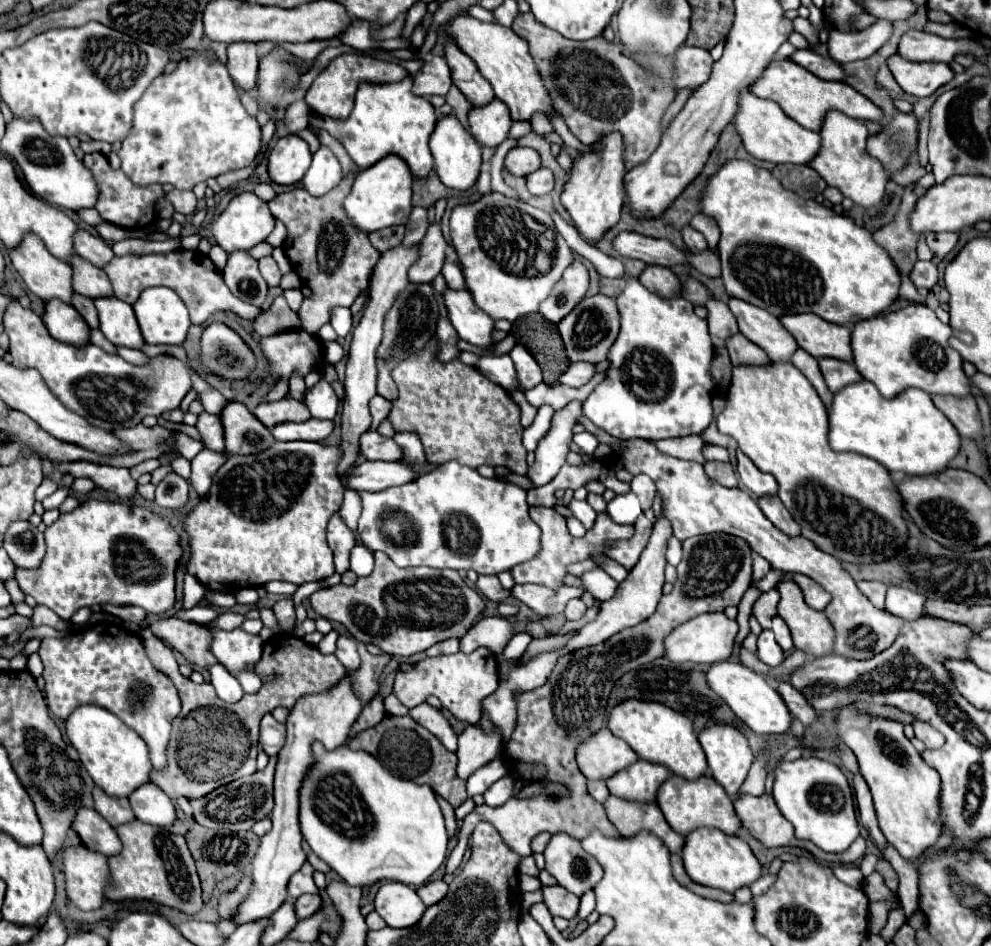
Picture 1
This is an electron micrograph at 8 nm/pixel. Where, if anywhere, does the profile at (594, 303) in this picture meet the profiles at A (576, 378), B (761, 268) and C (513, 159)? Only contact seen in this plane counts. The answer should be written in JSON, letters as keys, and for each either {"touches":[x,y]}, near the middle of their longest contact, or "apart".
{"A":{"touches":[583,361]},"B":"apart","C":"apart"}

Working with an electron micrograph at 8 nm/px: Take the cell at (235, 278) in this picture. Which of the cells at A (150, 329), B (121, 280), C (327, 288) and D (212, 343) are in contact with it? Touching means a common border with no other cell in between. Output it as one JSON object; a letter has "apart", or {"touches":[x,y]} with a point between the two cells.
{"A":"apart","B":{"touches":[236,295]},"C":"apart","D":"apart"}

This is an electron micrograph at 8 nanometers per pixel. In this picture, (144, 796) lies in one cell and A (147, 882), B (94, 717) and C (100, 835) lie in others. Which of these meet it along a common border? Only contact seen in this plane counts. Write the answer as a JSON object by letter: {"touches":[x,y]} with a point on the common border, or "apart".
{"A":{"touches":[153,824]},"B":{"touches":[138,787]},"C":"apart"}

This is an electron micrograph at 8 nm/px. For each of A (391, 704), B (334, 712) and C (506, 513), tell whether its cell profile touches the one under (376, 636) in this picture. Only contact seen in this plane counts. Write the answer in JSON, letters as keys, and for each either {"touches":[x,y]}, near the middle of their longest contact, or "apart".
{"A":"apart","B":"apart","C":{"touches":[412,566]}}

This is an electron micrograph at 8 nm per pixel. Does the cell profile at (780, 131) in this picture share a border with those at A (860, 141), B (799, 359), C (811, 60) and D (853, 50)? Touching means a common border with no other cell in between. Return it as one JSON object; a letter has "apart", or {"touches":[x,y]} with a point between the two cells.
{"A":{"touches":[819,148]},"B":"apart","C":"apart","D":"apart"}

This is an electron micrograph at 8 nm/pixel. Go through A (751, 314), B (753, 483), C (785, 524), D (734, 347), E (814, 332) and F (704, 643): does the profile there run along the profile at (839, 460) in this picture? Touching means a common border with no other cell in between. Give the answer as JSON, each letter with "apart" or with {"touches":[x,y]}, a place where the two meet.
{"A":{"touches":[781,362]},"B":{"touches":[758,467]},"C":{"touches":[789,513]},"D":{"touches":[752,365]},"E":"apart","F":"apart"}

